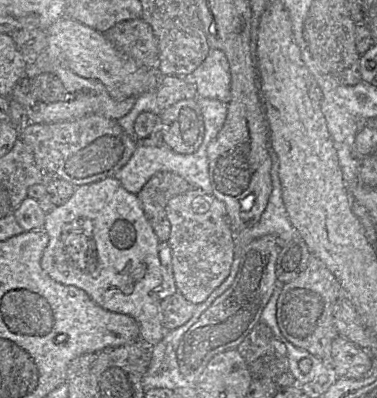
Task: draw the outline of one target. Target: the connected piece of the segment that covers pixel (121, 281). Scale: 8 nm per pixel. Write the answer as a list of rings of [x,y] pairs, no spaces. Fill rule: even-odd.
[[[108,177],[98,182],[76,187],[74,194],[63,205],[56,206],[45,216],[43,229],[49,236],[49,242],[41,258],[42,269],[55,281],[84,290],[99,306],[114,312],[131,316],[138,323],[140,342],[154,346],[165,335],[161,322],[160,299],[158,292],[162,284],[161,263],[158,255],[159,239],[148,222],[138,196],[128,192],[115,177]],[[68,238],[83,238],[88,245],[92,241],[92,250],[84,266],[89,272],[82,271],[77,266],[74,255],[68,256]]]

